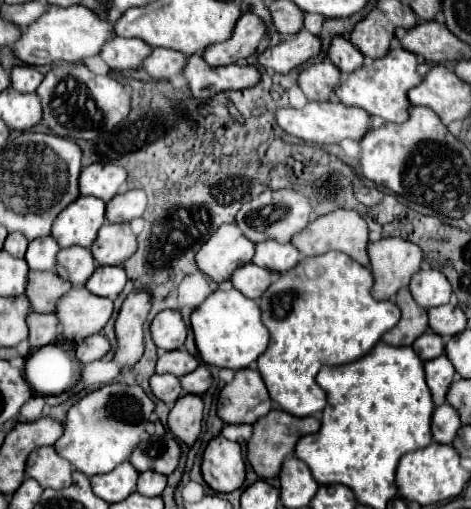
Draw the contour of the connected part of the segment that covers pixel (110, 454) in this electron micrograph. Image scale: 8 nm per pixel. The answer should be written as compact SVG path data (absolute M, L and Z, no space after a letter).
M119 381L107 383L85 395L69 409L65 433L55 443L55 451L87 477L113 471L117 465L131 459L131 453L139 445L153 413L155 403L141 385L127 385Z

